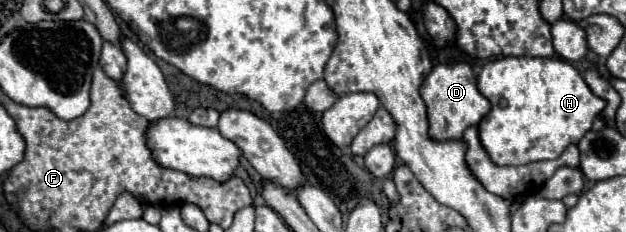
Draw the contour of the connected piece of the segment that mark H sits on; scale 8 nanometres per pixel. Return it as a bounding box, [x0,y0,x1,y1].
[477,56,605,166]

